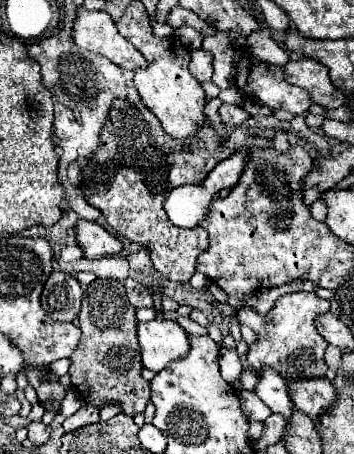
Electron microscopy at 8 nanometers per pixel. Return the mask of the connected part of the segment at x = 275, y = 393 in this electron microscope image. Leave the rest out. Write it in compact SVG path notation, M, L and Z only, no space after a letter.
M262 366L260 374L258 374L258 384L256 384L254 392L256 392L256 396L258 396L272 412L278 412L278 414L282 414L286 420L290 420L294 404L292 404L288 392L286 392L286 386L284 386L282 376L278 376L278 372L274 372L274 368Z

